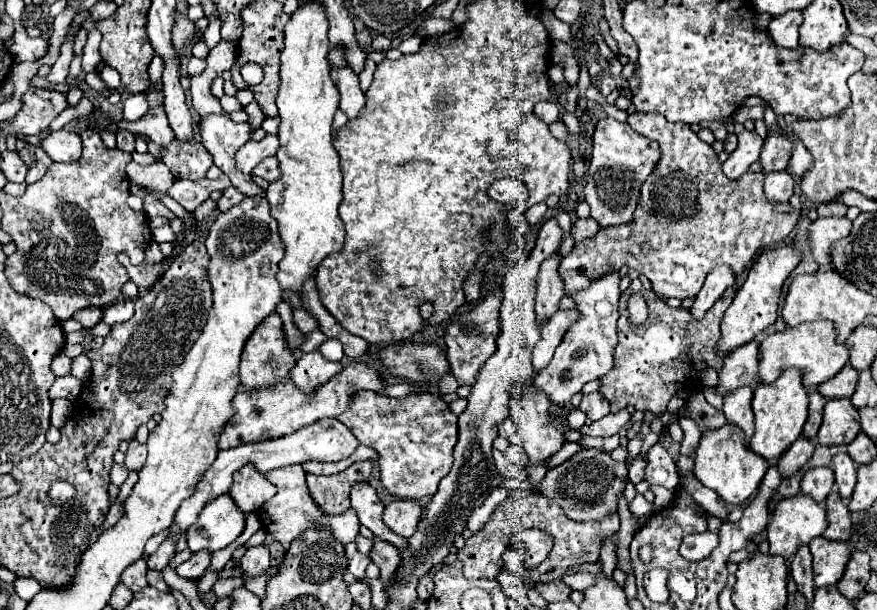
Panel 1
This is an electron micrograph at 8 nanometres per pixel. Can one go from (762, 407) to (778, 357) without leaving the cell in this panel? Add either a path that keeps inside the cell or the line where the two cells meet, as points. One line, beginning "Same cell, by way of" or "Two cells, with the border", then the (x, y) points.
Two cells, with the border (761, 383), (771, 384), (782, 375), (784, 370), (799, 368), (802, 370), (802, 382), (804, 386), (809, 388)

